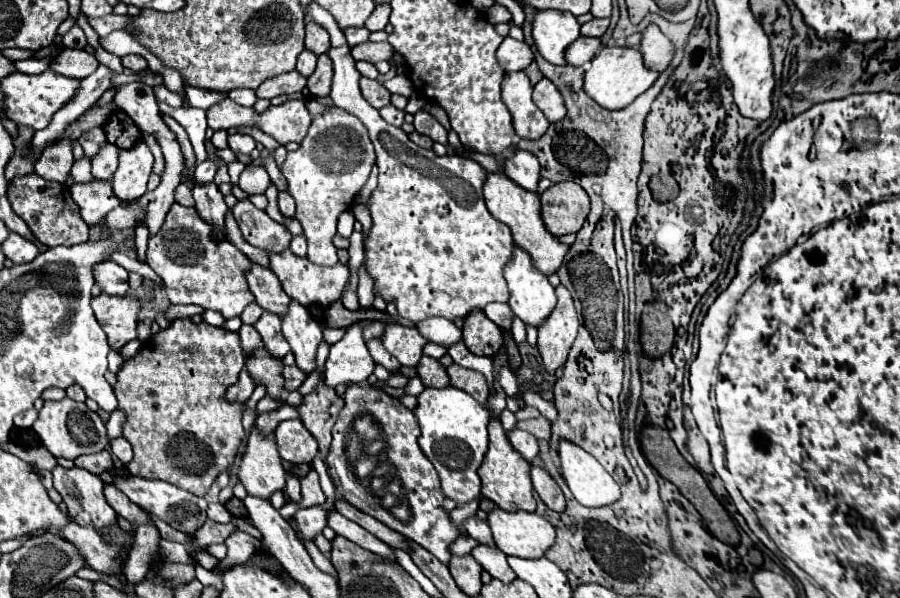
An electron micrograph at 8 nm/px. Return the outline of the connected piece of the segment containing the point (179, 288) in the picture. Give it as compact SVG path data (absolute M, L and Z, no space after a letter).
M179 204L171 206L161 230L149 238L147 264L165 282L167 298L171 300L171 304L195 304L203 310L217 310L223 314L225 320L229 320L239 316L245 306L255 300L245 282L245 270L249 270L251 266L249 258L245 258L245 254L241 254L241 250L237 250L229 240L217 240L213 234L213 226L207 226L207 222L203 222L195 208L185 208Z

